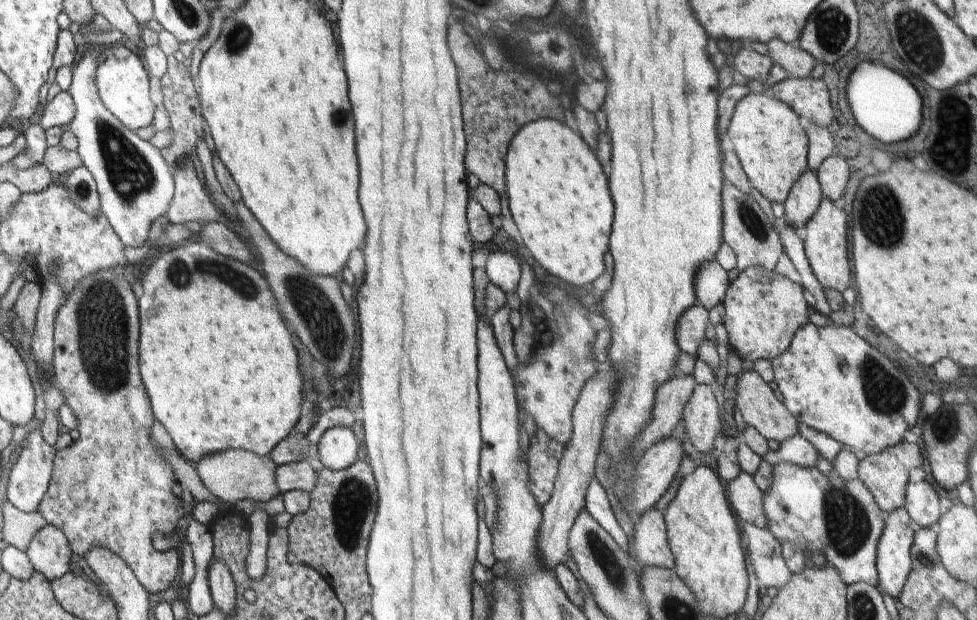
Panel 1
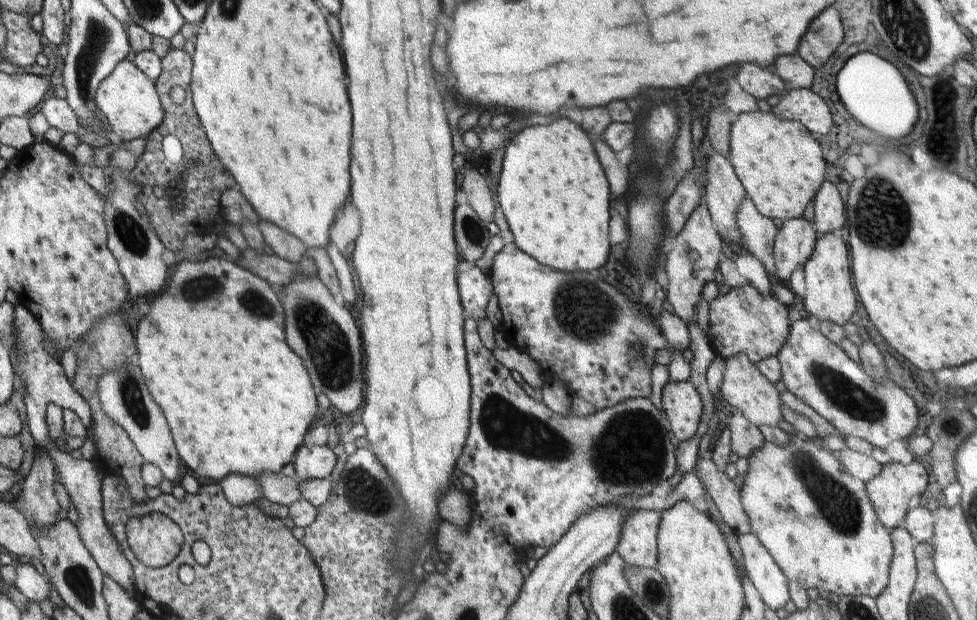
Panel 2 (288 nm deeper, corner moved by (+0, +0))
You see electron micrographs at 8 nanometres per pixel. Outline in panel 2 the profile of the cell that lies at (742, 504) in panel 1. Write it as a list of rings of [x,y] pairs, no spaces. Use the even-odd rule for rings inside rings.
[[[697,456],[697,464],[693,468],[695,476],[699,478],[705,496],[713,500],[713,504],[719,510],[721,520],[733,530],[737,536],[745,536],[751,532],[749,518],[743,510],[743,502],[739,496],[739,488],[725,476],[725,472],[719,472],[715,464],[709,460],[709,456]]]

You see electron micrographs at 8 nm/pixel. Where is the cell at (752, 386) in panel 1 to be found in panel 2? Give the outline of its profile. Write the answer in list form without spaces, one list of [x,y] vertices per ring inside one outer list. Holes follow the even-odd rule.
[[[735,354],[725,360],[725,372],[723,380],[719,384],[719,396],[733,406],[733,410],[739,410],[751,424],[755,426],[777,426],[781,416],[781,400],[775,390],[775,384],[769,382],[757,366],[745,356],[745,354]]]

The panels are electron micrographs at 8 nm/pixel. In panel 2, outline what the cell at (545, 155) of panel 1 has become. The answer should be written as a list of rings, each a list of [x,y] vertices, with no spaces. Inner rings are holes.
[[[557,118],[547,126],[533,126],[517,132],[505,146],[495,194],[513,234],[513,244],[545,268],[567,274],[591,272],[603,266],[611,250],[609,220],[613,218],[613,202],[609,196],[609,182],[587,136],[589,134],[569,118]]]

